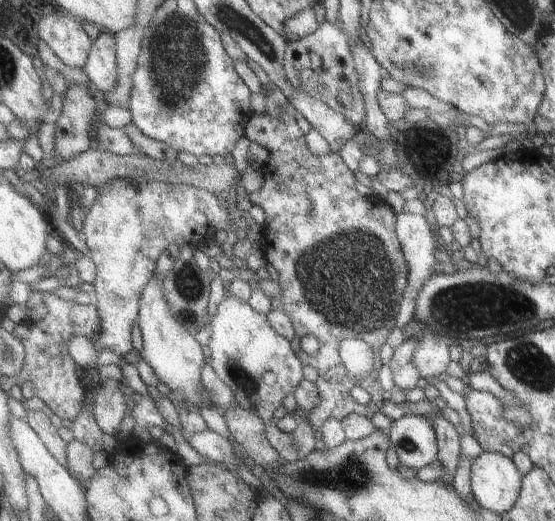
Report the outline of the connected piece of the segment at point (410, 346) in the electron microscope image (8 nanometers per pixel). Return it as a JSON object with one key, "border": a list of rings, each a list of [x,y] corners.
{"border":[[[420,335],[415,338],[407,338],[393,348],[390,361],[387,363],[392,376],[392,389],[398,387],[397,389],[407,391],[415,387],[420,375],[417,367],[411,362],[411,355],[417,348],[419,337]]]}

